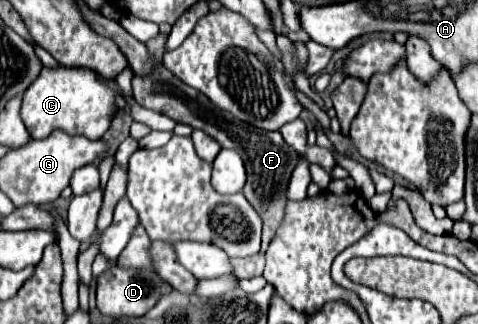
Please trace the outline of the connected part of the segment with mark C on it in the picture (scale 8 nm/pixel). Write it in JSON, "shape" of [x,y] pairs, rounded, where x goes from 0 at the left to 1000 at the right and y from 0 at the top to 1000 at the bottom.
{"shape":[[[90,210],[77,247],[56,272],[44,327],[44,364],[69,426],[98,426],[107,401],[128,395],[144,414],[174,414],[186,432],[207,432],[232,389],[245,352],[249,284],[220,241],[182,210]]]}

